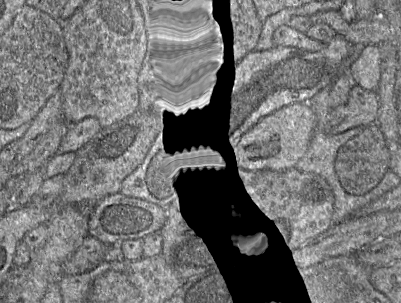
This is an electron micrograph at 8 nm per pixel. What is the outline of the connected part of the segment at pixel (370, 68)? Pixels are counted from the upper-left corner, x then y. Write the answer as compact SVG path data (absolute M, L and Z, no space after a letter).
M368 44L349 64L348 74L353 83L366 90L378 89L381 76L381 49L379 45Z

